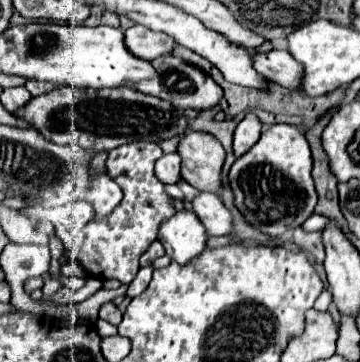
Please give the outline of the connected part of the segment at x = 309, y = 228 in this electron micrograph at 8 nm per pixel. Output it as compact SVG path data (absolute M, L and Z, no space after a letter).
M312 214L304 224L302 224L302 228L306 230L306 232L314 232L314 230L318 230L318 232L322 232L326 226L328 226L328 218L324 218L324 216L320 216L320 214Z

